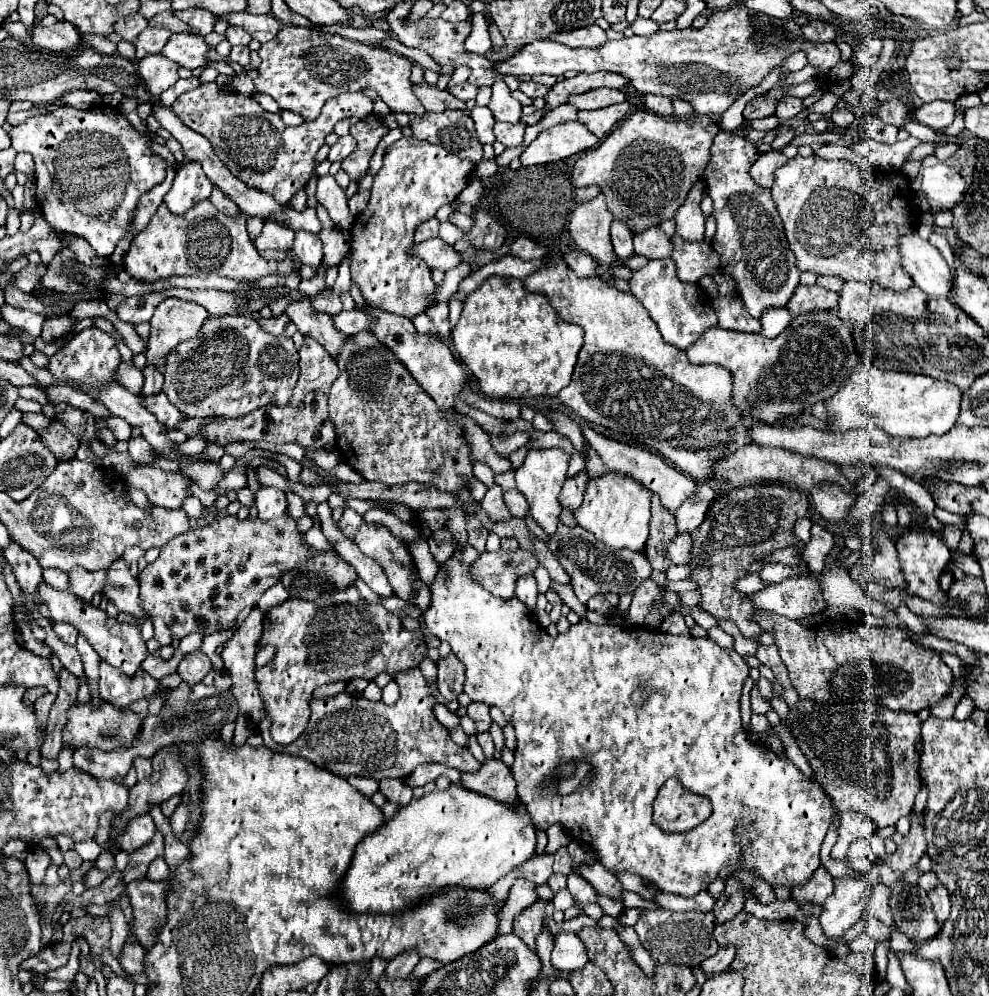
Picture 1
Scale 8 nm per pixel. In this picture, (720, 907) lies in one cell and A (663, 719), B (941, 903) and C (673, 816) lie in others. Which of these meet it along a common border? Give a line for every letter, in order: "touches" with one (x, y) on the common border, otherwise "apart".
A: touches (740, 883)
B: apart
C: apart

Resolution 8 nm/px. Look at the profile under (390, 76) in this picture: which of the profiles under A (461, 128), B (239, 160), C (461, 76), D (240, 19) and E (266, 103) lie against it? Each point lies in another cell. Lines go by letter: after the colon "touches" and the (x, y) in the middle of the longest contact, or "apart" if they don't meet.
A: touches (417, 114)
B: touches (327, 100)
C: apart
D: touches (275, 36)
E: touches (270, 96)

